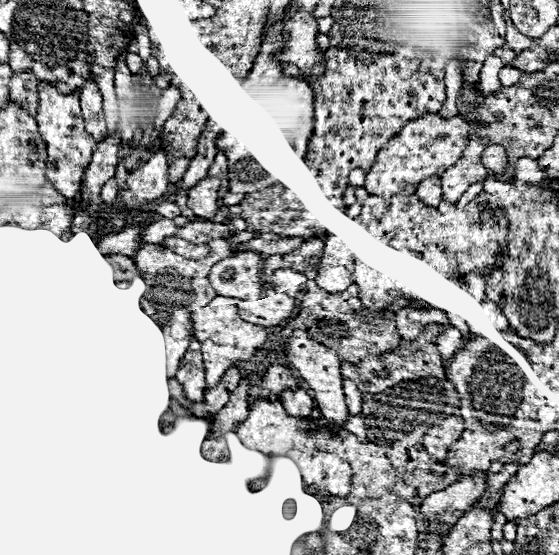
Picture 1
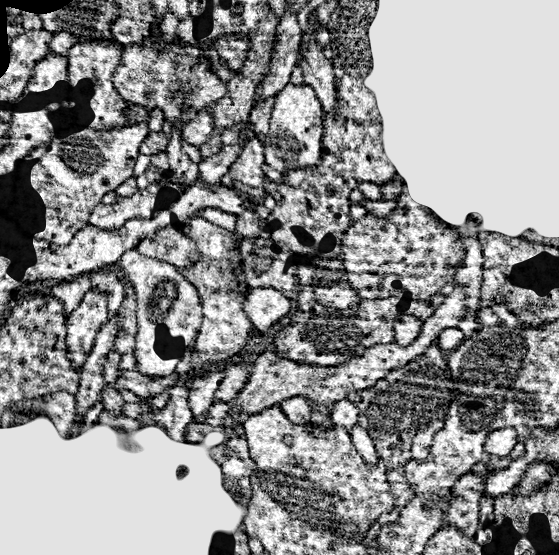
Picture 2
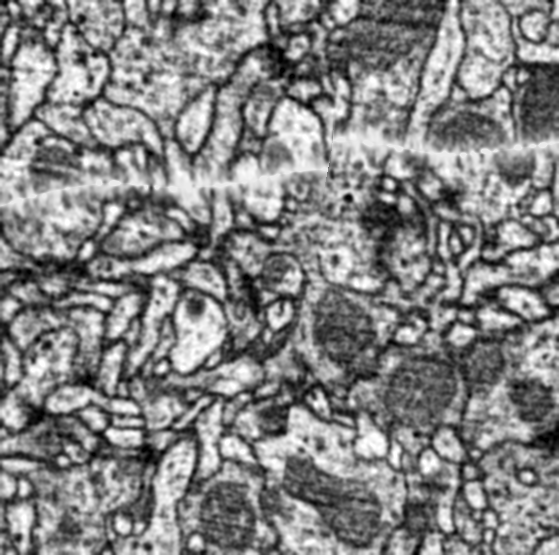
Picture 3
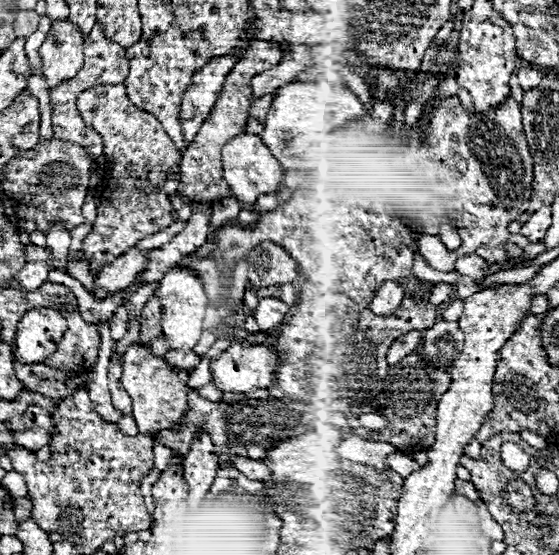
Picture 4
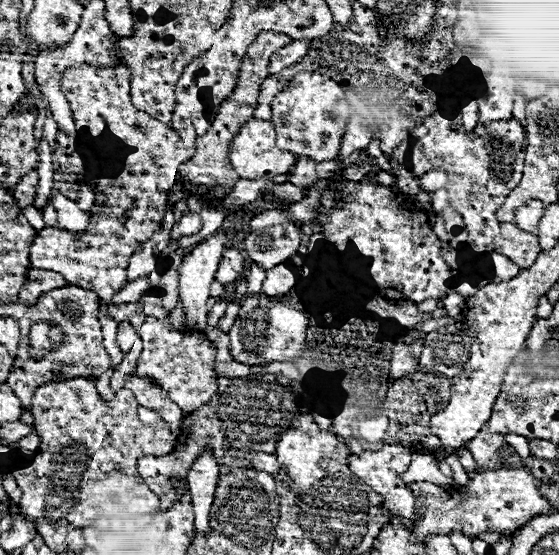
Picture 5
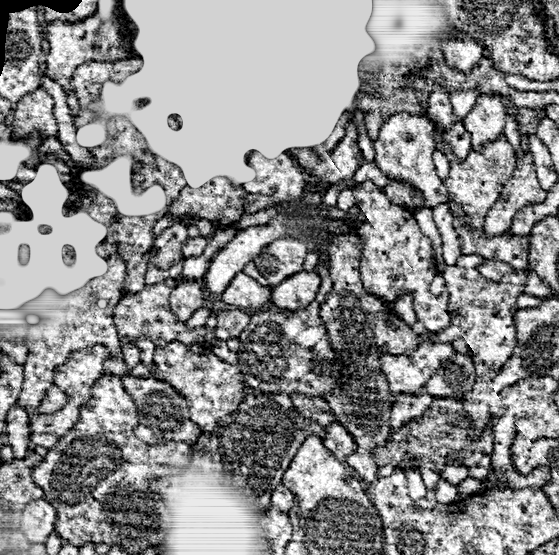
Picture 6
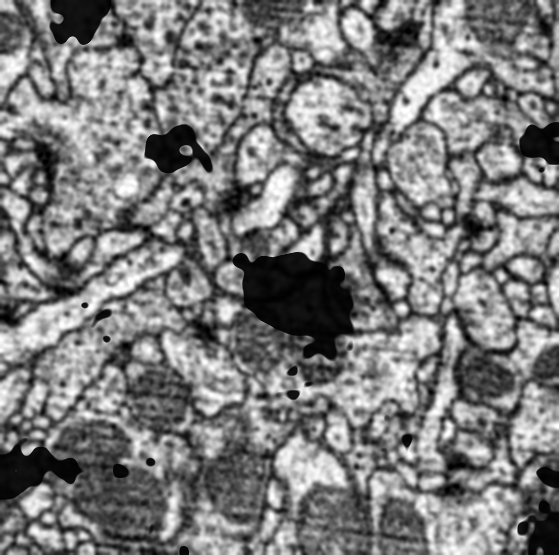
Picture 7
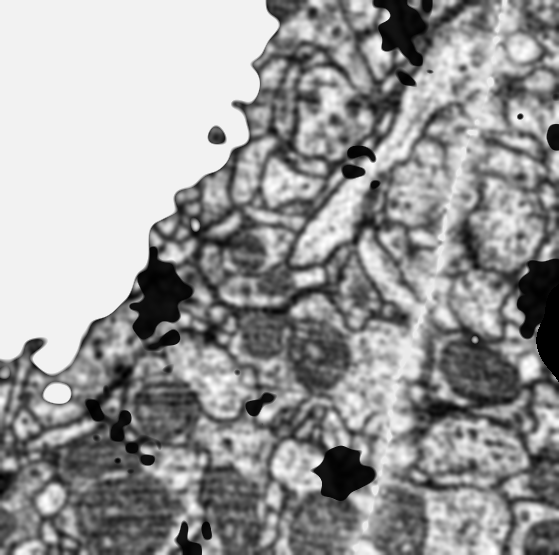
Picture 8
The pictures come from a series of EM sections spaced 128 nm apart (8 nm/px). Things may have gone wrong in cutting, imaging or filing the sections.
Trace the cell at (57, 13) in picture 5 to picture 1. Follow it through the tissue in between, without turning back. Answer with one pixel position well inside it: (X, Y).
(14, 161)

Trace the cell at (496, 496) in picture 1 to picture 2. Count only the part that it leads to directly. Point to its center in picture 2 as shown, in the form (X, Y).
(465, 510)

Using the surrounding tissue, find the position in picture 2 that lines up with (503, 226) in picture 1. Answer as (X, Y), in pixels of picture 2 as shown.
(497, 257)

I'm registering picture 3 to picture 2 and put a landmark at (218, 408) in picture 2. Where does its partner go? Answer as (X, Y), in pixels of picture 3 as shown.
(231, 418)

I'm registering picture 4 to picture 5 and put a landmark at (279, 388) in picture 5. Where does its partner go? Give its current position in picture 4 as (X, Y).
(276, 411)

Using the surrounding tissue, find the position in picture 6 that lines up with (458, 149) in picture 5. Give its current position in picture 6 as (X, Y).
(445, 147)

